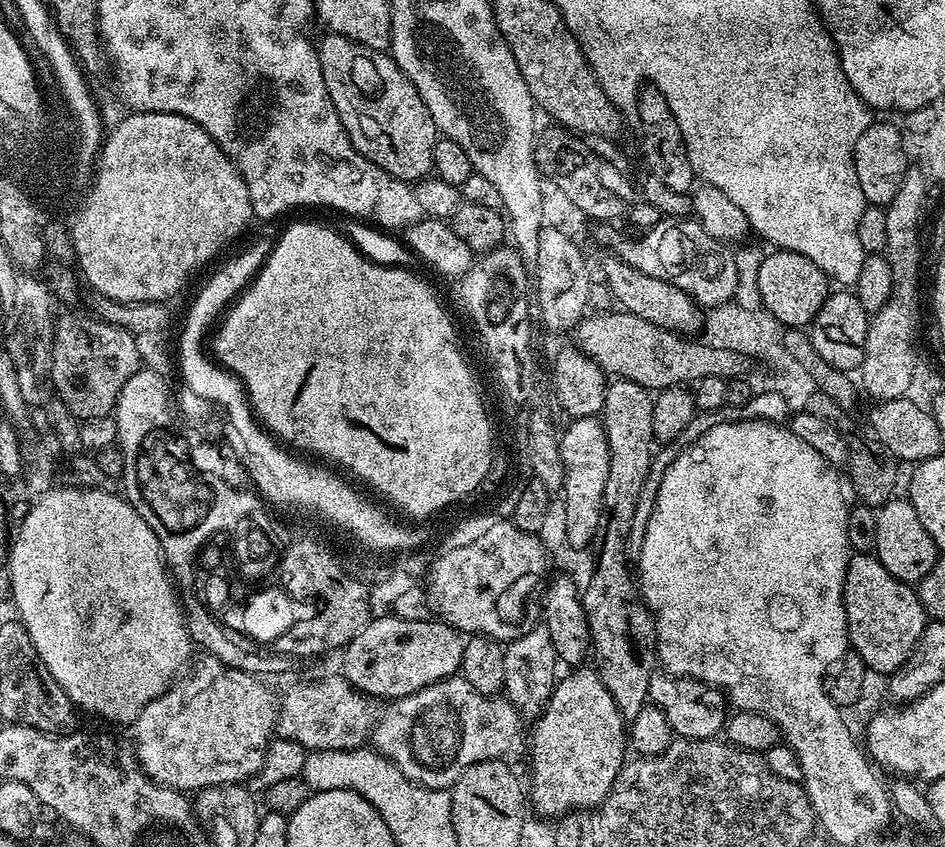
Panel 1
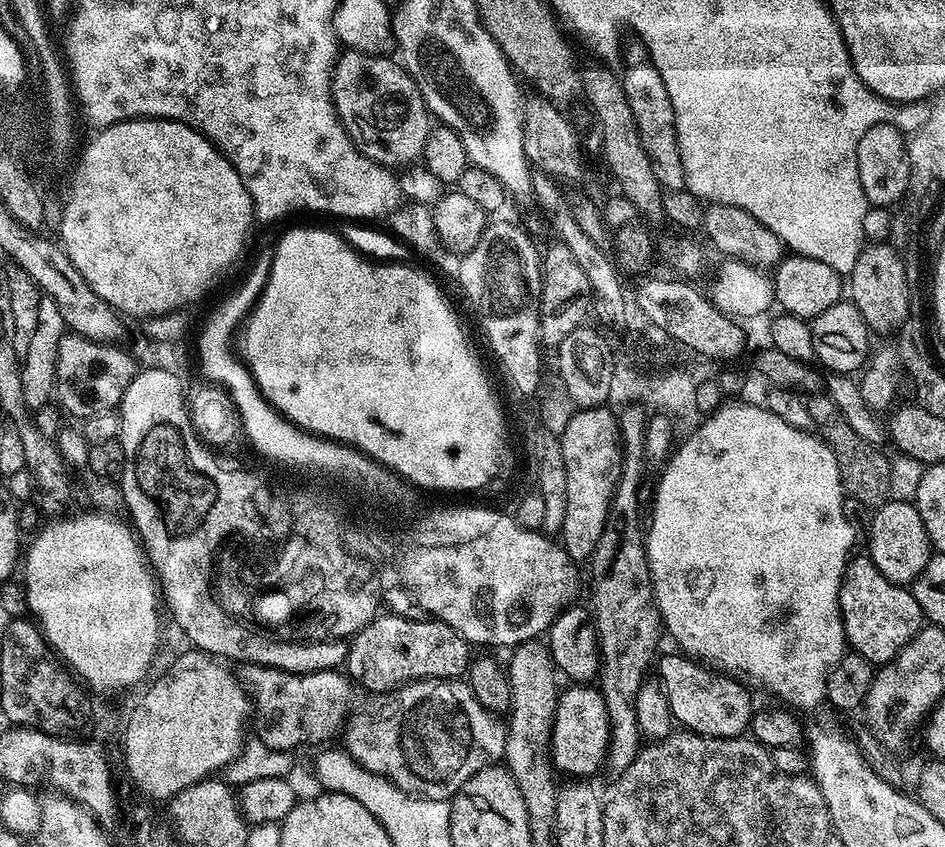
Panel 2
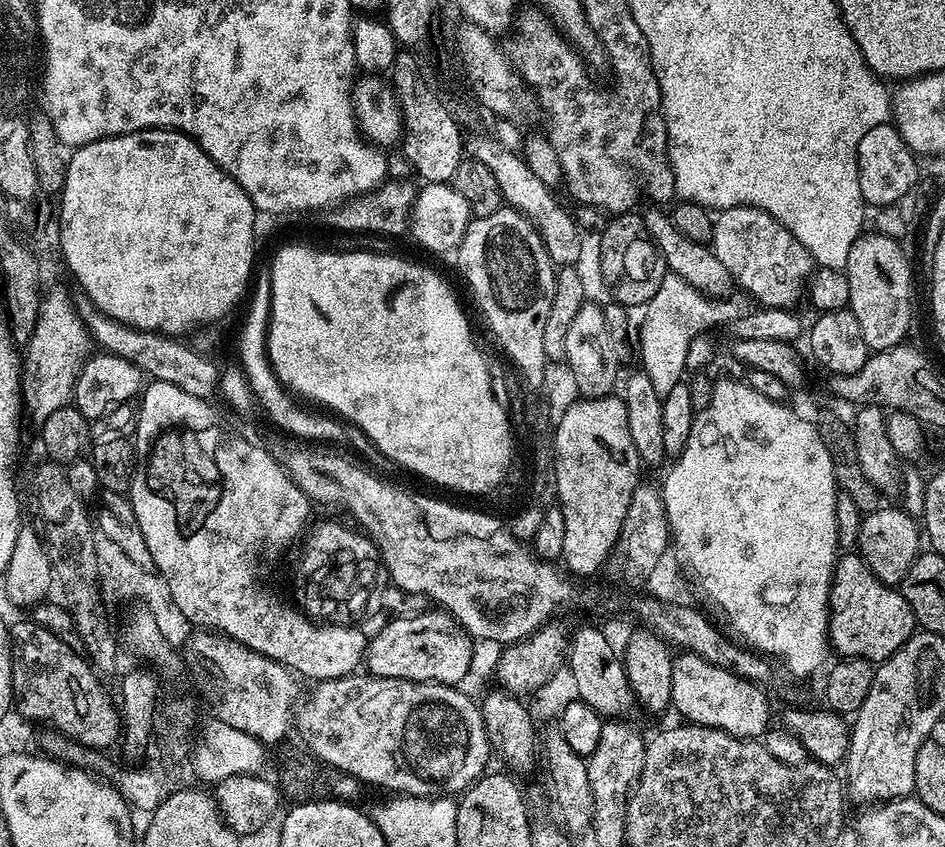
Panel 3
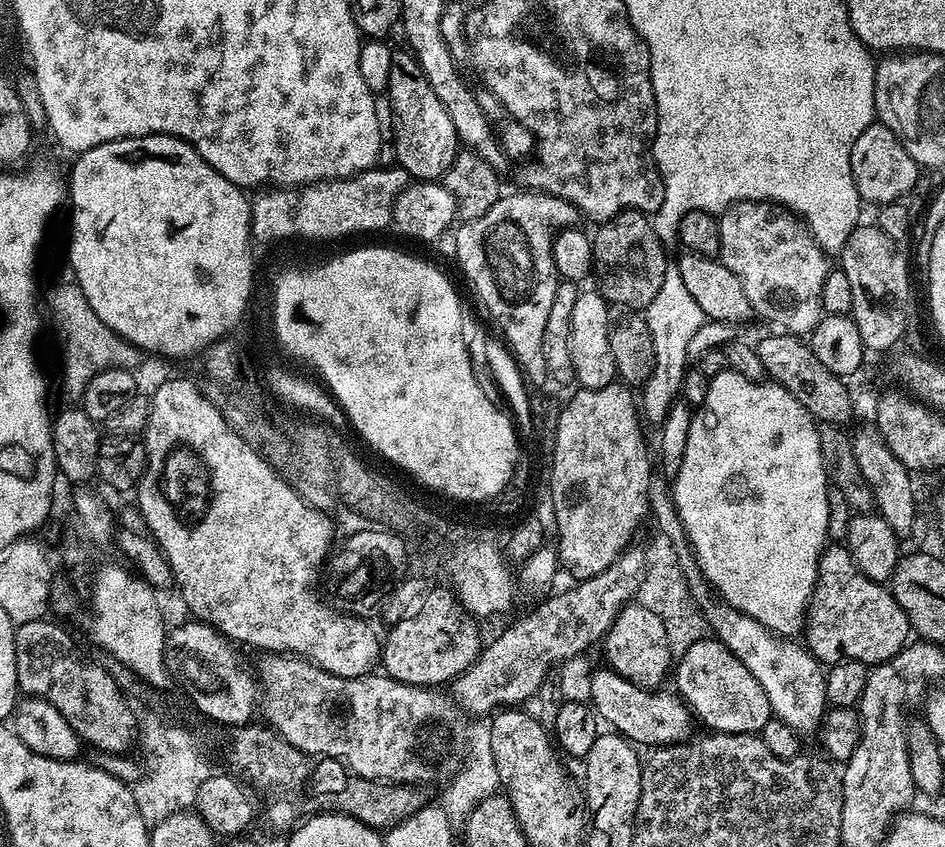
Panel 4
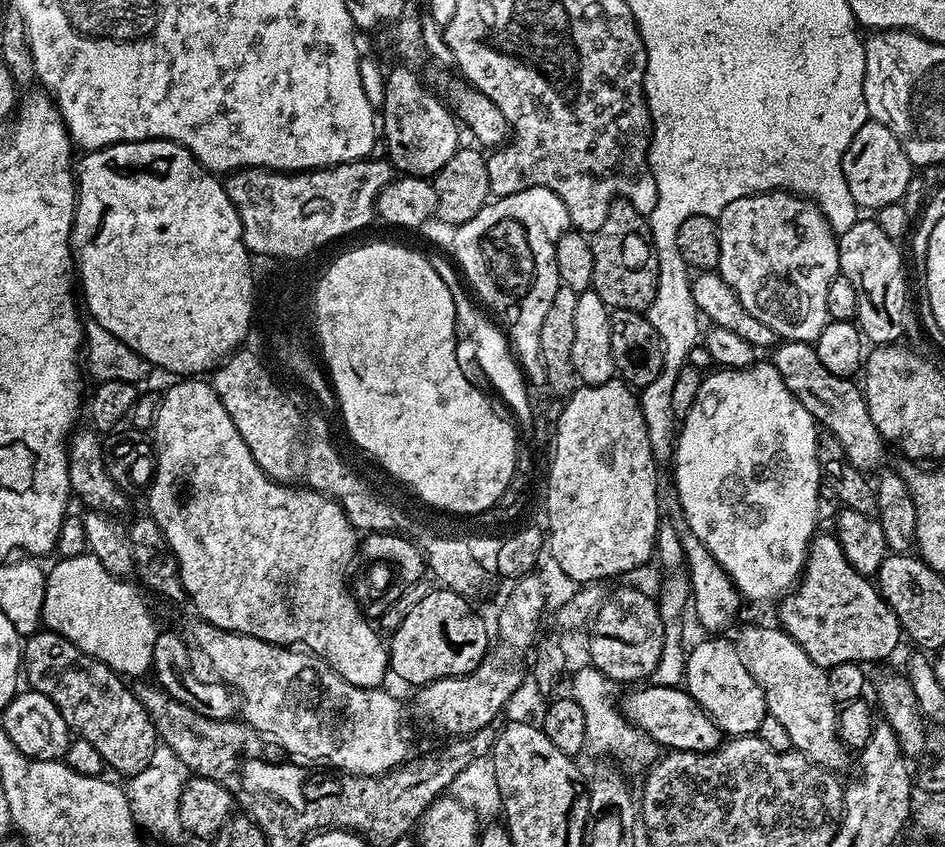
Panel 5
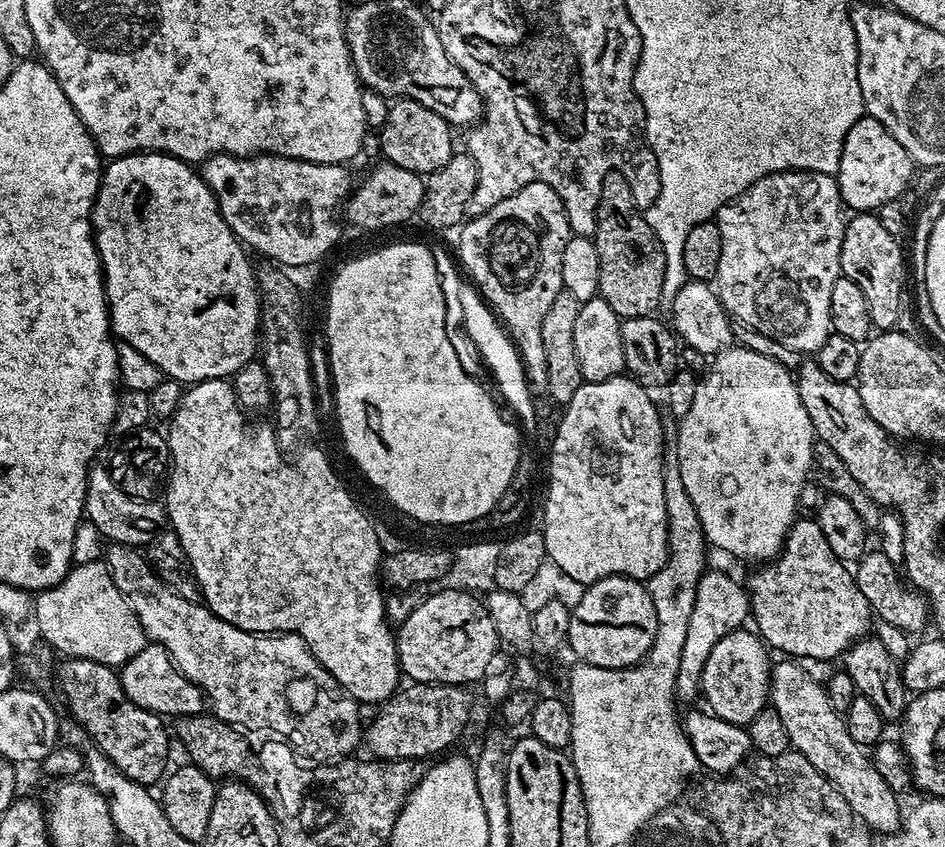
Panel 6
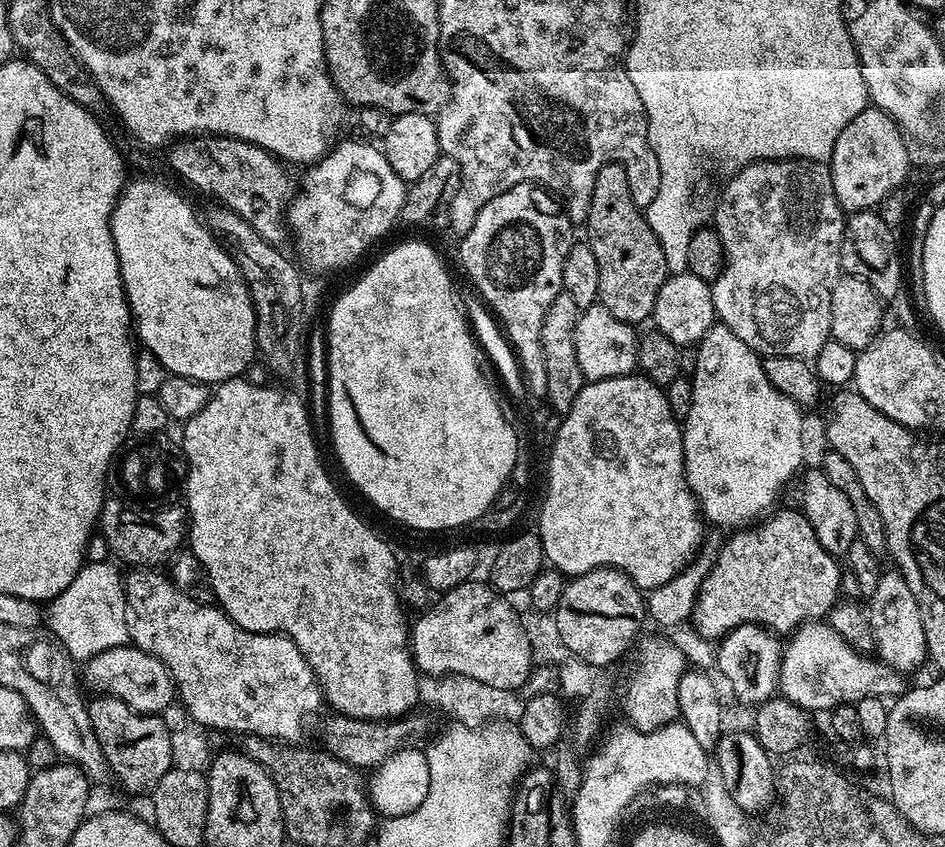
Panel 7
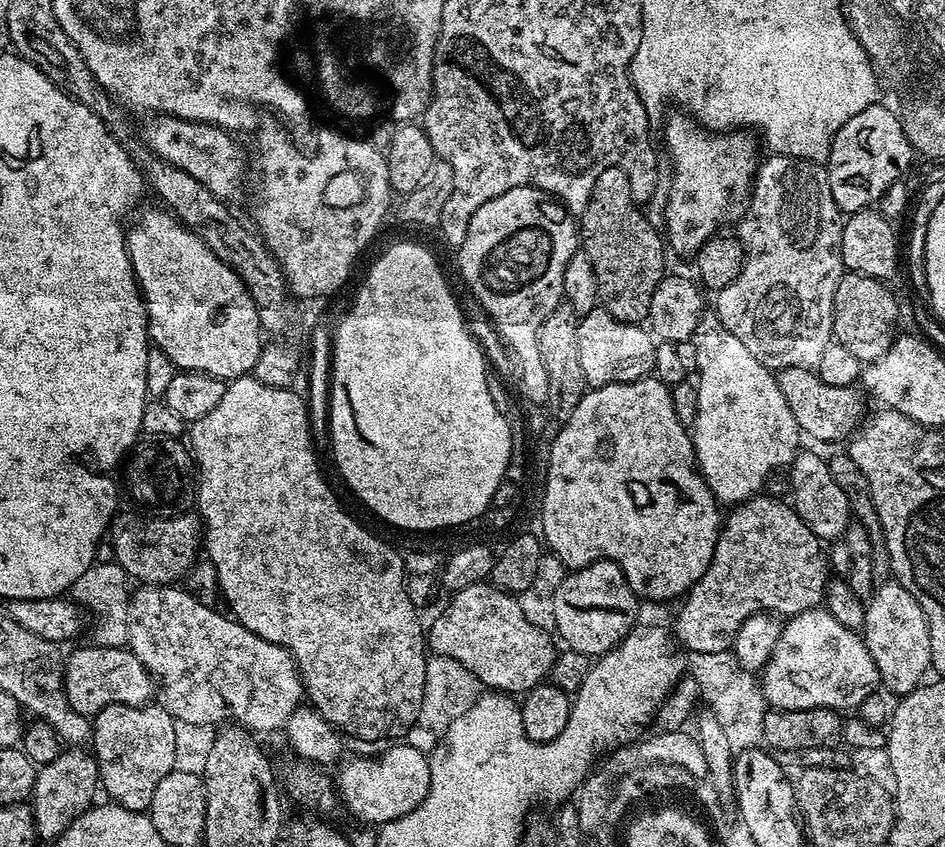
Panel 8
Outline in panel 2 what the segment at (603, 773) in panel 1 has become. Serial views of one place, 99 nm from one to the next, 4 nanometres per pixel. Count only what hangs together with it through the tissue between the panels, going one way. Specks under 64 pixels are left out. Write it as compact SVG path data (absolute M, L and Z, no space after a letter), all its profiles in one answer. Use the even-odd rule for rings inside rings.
M568 686L559 693L556 701L556 717L552 727L552 763L561 773L569 772L572 778L588 778L591 772L601 771L605 763L608 746L609 724L607 718L606 702L603 694L596 686Z

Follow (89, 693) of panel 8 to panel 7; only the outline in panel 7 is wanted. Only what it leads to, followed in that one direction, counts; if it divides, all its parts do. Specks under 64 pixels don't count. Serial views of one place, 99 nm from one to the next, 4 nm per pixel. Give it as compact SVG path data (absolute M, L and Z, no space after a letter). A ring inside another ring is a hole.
M131 643L103 650L88 659L82 668L82 680L87 687L89 684L90 687L96 688L92 690L97 693L118 698L135 712L145 714L164 713L178 696L176 684L168 672L168 667L149 652L144 652Z

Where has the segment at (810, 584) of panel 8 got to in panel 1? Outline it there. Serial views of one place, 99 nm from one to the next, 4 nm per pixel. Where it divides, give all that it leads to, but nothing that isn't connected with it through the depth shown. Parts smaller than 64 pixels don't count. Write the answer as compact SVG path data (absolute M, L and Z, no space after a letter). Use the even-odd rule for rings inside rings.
M852 554L848 557L848 565L846 566L846 578L844 579L844 609L846 610L846 622L848 623L848 642L853 653L860 656L864 667L869 673L884 672L883 674L891 674L898 669L904 667L908 663L908 657L912 655L912 649L920 643L920 636L924 633L924 625L926 623L926 613L924 611L924 603L920 601L917 589L911 584L902 584L893 578L890 570L886 570L886 566L882 566L882 562L877 560L872 554Z

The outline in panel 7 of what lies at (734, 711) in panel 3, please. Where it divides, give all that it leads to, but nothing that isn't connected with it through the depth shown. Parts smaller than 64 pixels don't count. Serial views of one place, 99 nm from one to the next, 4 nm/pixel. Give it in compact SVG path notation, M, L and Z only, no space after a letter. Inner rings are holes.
M740 624L719 641L714 652L714 668L720 671L719 679L728 683L738 703L755 706L777 695L782 644L776 640L779 639L759 624Z

